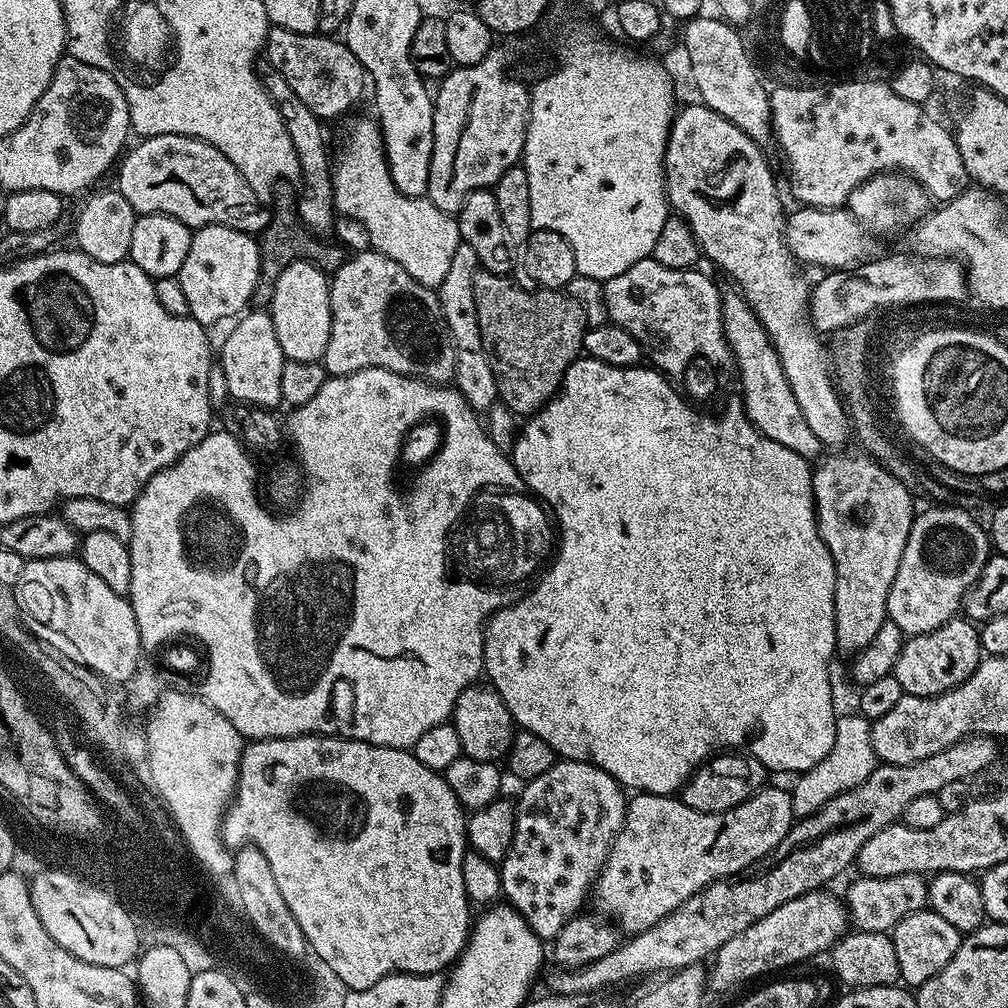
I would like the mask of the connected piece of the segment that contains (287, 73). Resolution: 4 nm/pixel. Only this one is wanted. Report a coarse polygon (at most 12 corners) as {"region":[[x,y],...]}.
{"region":[[272,26],[263,51],[321,118],[359,98],[366,70],[331,35]]}

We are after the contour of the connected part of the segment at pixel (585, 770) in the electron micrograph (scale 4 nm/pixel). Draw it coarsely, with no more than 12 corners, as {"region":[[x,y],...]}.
{"region":[[584,758],[514,804],[499,891],[555,941],[589,899],[625,789]]}

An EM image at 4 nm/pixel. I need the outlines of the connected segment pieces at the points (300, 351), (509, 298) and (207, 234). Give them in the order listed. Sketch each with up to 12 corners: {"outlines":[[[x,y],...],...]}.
{"outlines":[[[301,258],[272,291],[285,360],[323,361],[330,280]],[[474,274],[499,403],[531,418],[581,355],[576,300]],[[220,224],[193,231],[178,273],[188,316],[243,313],[259,243]]]}

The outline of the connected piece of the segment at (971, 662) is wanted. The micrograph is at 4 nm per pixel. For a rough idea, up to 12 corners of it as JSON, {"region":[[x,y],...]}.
{"region":[[953,618],[903,641],[907,695],[941,696],[982,659],[977,625]]}

